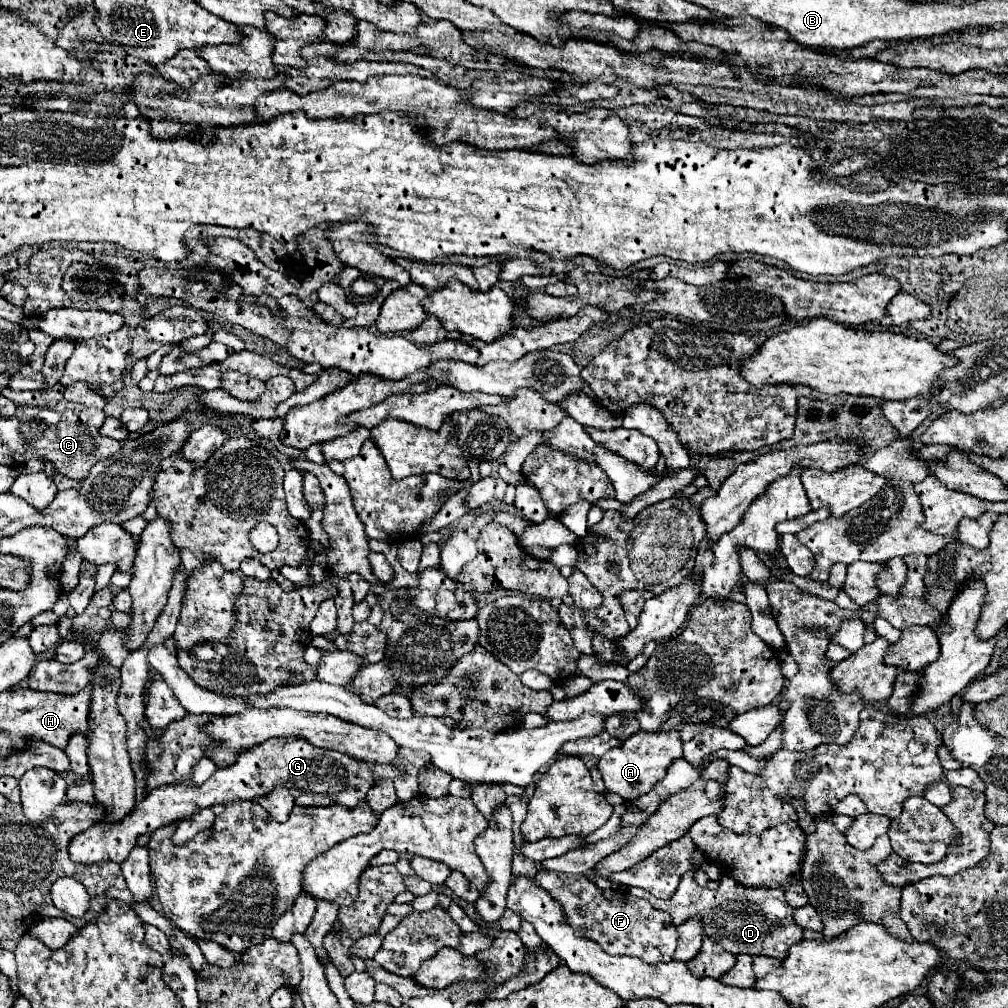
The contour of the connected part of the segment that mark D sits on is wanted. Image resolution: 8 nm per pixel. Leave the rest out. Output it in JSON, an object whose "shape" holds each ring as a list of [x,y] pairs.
{"shape":[[[688,872],[688,876],[680,880],[680,886],[674,892],[674,896],[668,900],[658,900],[640,888],[628,888],[628,892],[648,900],[656,910],[668,912],[676,926],[684,924],[690,918],[700,918],[704,926],[704,936],[722,944],[722,948],[734,956],[750,954],[784,960],[788,956],[788,950],[802,940],[802,928],[794,924],[794,910],[788,906],[780,890],[746,888],[732,878],[722,878],[716,890],[708,890],[696,886],[696,882],[692,880],[692,872]]]}

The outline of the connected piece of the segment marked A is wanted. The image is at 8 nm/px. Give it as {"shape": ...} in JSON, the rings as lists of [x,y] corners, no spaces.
{"shape":[[[636,732],[628,740],[624,740],[622,746],[606,752],[600,758],[598,768],[602,772],[606,792],[614,792],[628,802],[642,796],[658,780],[662,780],[668,764],[674,758],[682,758],[682,740],[678,732]]]}

